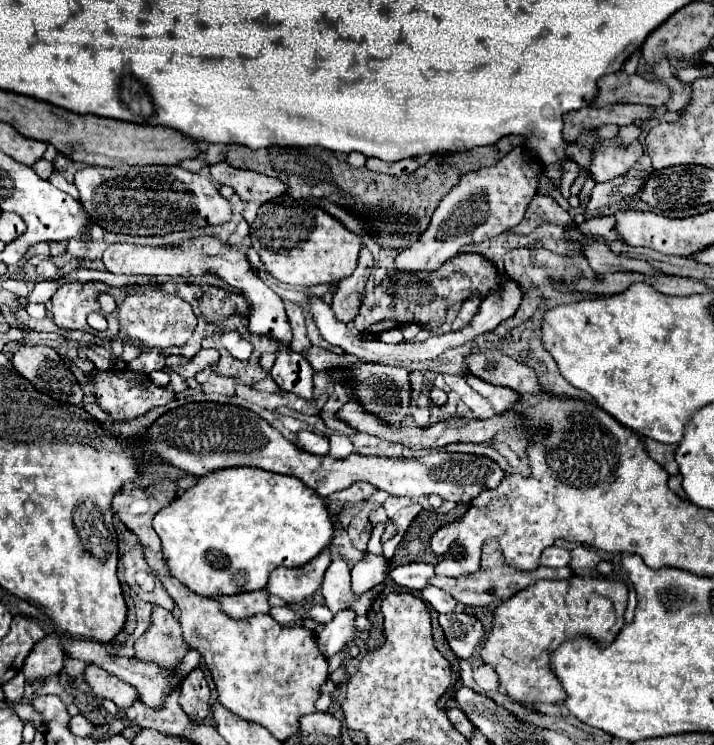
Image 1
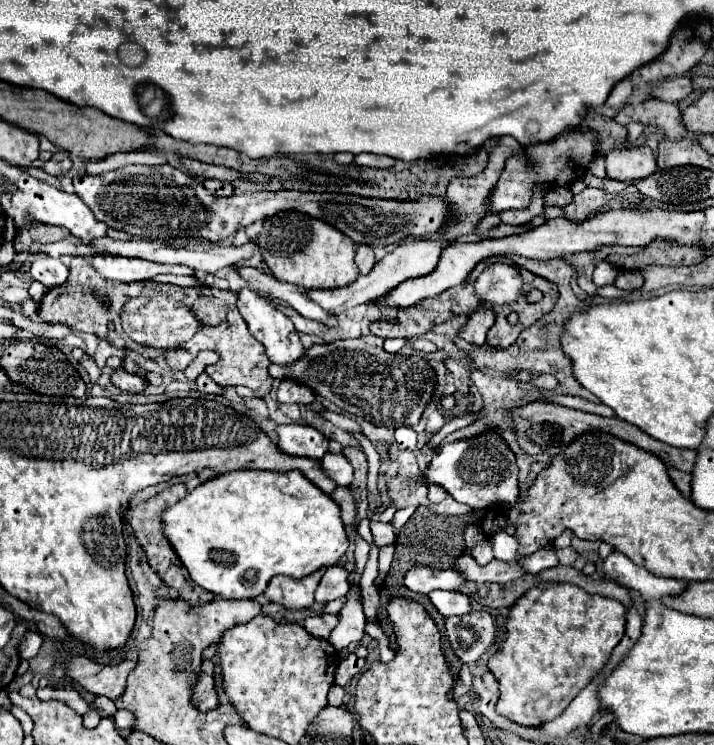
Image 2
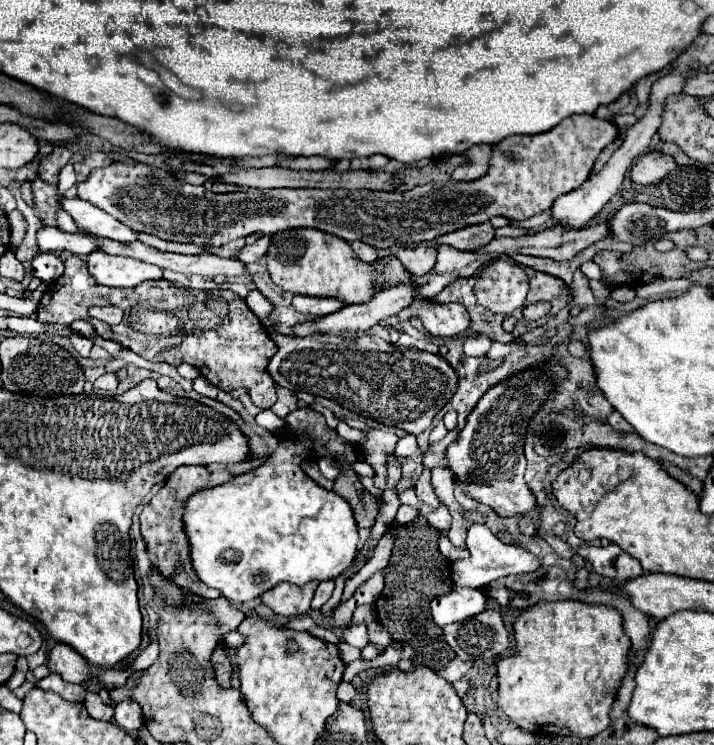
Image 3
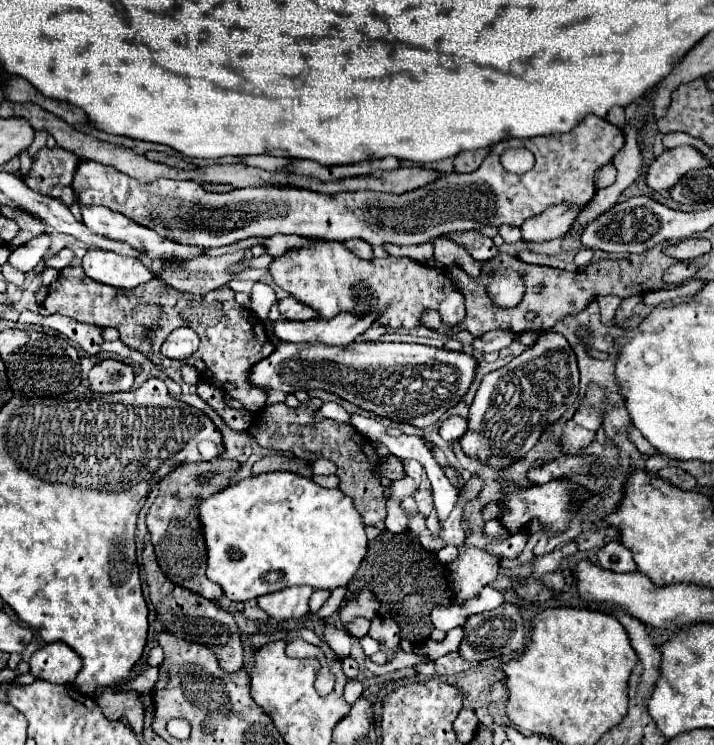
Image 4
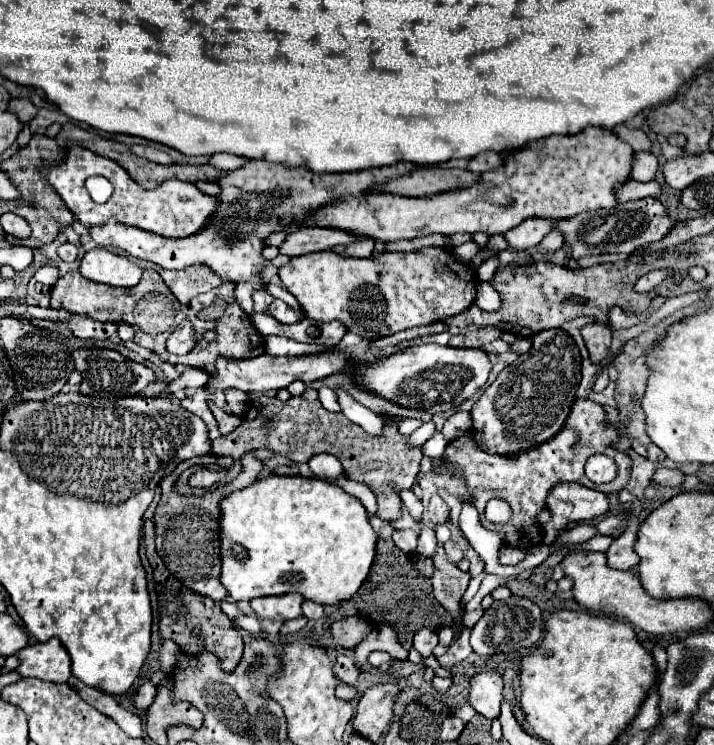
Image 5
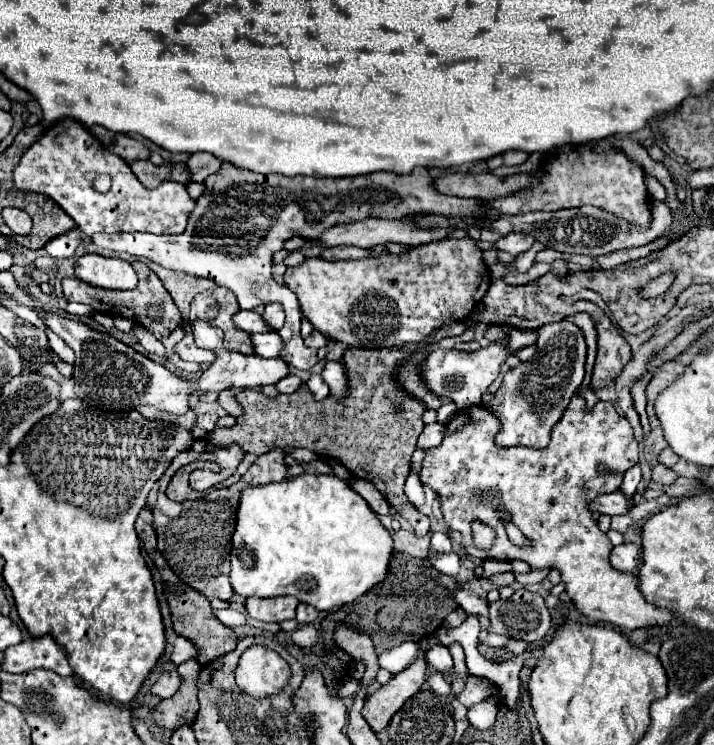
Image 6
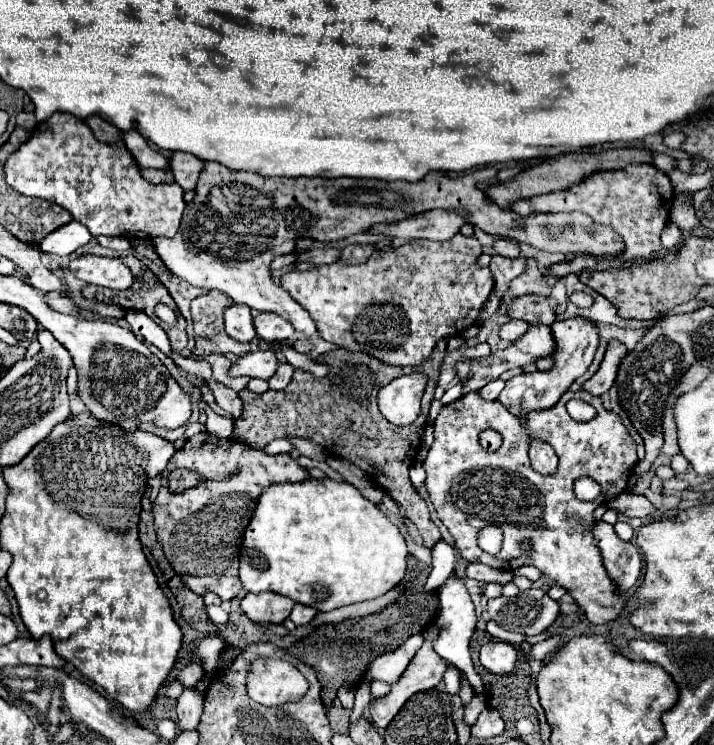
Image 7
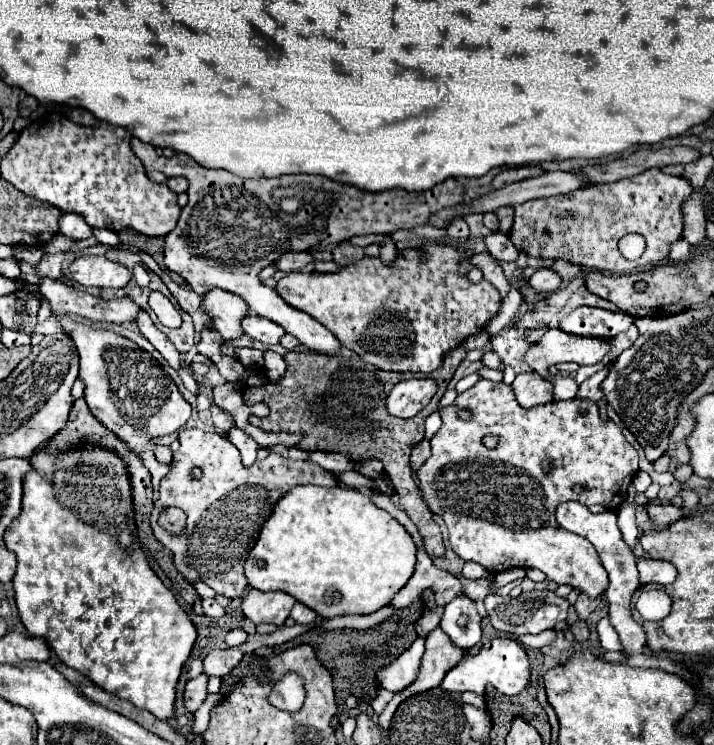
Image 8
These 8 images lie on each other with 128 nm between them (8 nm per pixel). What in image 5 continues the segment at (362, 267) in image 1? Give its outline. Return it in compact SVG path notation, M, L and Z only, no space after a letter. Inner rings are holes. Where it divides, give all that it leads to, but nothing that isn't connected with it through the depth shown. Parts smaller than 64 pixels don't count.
M368 238L360 244L350 244L350 246L336 246L332 248L332 252L340 254L340 256L354 256L354 258L370 258L374 252L374 240Z

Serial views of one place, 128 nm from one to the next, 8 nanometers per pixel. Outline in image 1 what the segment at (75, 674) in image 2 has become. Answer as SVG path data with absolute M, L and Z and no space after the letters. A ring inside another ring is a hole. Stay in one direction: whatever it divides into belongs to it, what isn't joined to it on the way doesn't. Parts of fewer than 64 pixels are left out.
M94 664L86 666L84 680L96 698L108 698L120 708L128 708L132 704L132 700L138 698L138 692L130 684L122 682L120 678L108 674L106 670L102 670Z

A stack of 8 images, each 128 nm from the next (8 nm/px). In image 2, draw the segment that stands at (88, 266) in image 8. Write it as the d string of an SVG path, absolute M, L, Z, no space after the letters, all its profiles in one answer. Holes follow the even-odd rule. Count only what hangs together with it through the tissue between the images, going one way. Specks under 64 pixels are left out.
M96 254L92 256L92 264L98 274L106 280L114 282L138 282L138 280L152 280L158 274L194 274L188 266L166 266L142 258L124 258L124 256L110 256L110 254Z

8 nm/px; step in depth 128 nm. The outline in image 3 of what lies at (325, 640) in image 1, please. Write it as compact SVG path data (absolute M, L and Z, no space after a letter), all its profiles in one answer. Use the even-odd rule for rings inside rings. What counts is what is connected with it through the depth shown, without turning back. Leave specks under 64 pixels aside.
M348 626L348 630L344 632L344 640L356 648L366 648L370 644L368 640L368 630L366 626Z

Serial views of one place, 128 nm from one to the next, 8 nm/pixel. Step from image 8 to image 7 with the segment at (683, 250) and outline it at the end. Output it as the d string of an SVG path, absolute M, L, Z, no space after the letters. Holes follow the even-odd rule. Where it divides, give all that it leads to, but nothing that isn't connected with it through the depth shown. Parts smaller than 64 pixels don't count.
M668 222L668 228L664 228L664 236L662 236L662 244L666 250L674 250L682 240L682 232L676 224Z

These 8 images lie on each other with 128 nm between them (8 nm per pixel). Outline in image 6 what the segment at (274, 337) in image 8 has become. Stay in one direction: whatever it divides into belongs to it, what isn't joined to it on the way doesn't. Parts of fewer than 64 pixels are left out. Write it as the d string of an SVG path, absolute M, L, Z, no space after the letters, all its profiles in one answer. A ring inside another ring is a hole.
M268 304L264 308L264 314L262 314L264 322L274 330L278 332L282 326L284 326L284 310L280 308L280 304Z

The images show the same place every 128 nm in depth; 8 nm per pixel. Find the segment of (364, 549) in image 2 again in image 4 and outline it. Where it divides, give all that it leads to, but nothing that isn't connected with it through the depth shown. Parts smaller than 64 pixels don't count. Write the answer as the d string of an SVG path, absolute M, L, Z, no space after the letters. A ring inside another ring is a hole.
M356 618L356 620L352 620L352 622L346 626L348 634L352 634L352 636L356 636L356 638L362 638L364 634L368 634L368 628L370 628L370 620L368 620L368 618Z

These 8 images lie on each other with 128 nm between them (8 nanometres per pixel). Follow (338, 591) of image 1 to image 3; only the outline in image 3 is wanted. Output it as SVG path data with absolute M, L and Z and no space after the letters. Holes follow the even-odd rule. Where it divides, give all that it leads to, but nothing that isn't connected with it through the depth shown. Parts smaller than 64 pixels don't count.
M334 580L320 582L320 586L318 586L318 590L316 590L314 598L312 598L312 608L314 608L314 610L320 610L322 604L332 596L332 592L334 592Z

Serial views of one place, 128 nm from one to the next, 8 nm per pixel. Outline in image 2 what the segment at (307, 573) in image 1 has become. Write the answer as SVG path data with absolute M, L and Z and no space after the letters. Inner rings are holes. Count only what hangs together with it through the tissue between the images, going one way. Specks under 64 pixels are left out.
M322 572L292 580L288 576L276 576L270 580L264 596L266 600L280 604L284 610L306 610L314 604L314 590L322 578Z

